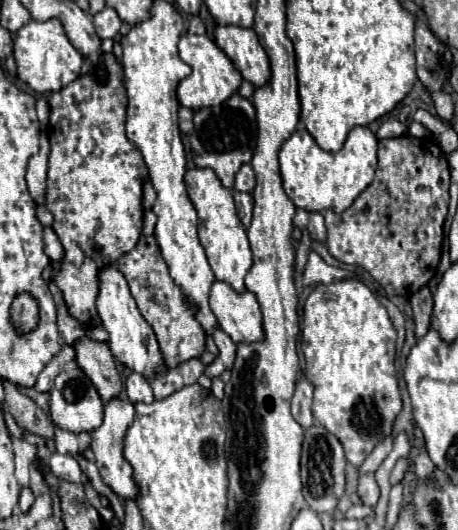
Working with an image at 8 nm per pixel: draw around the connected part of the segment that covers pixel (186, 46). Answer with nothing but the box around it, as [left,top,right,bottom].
[177,33,243,111]

